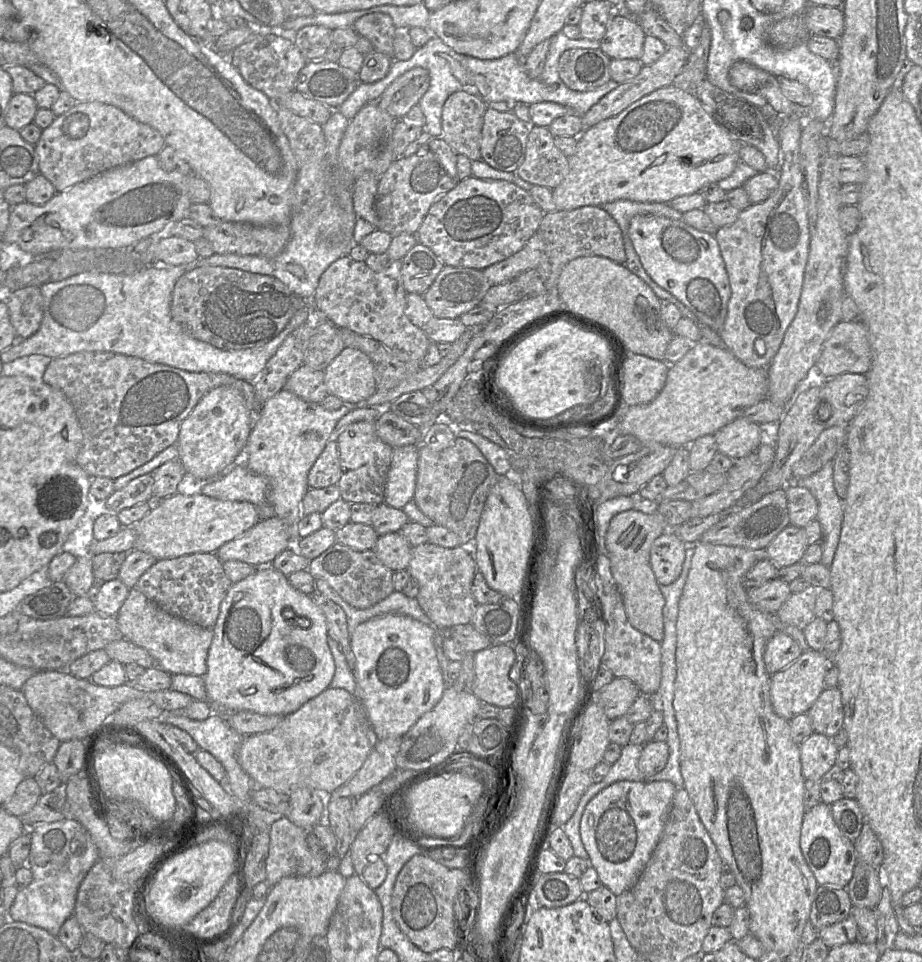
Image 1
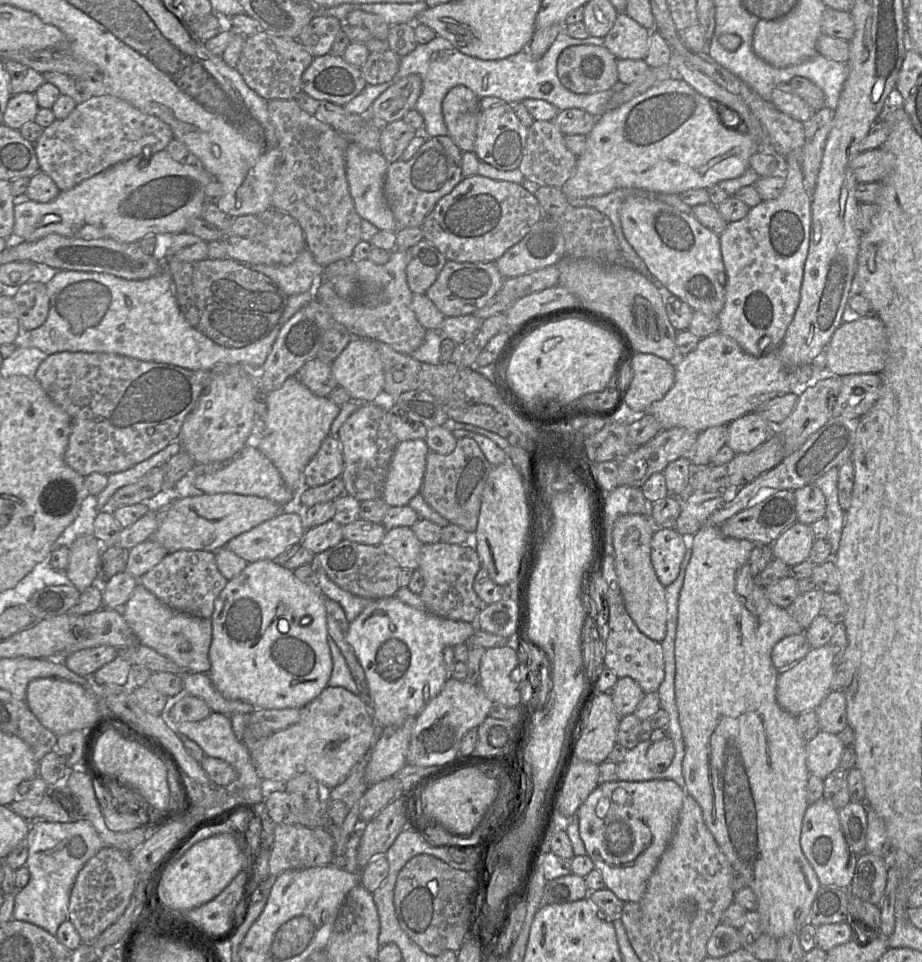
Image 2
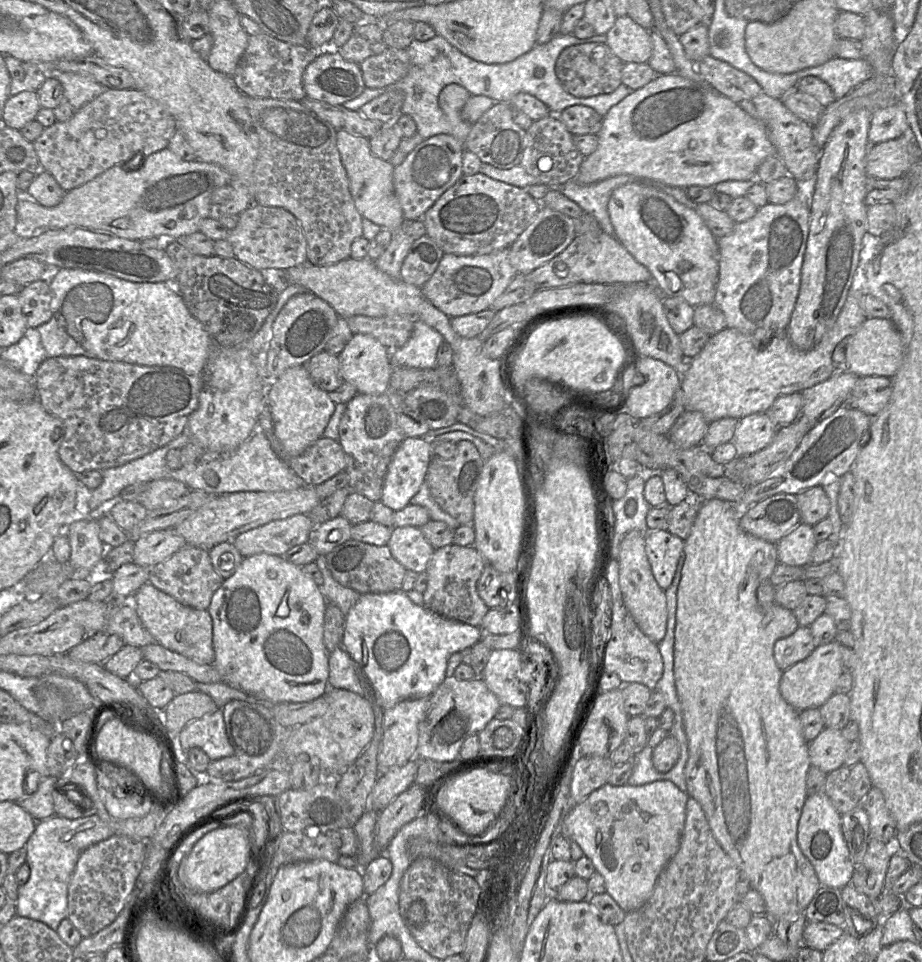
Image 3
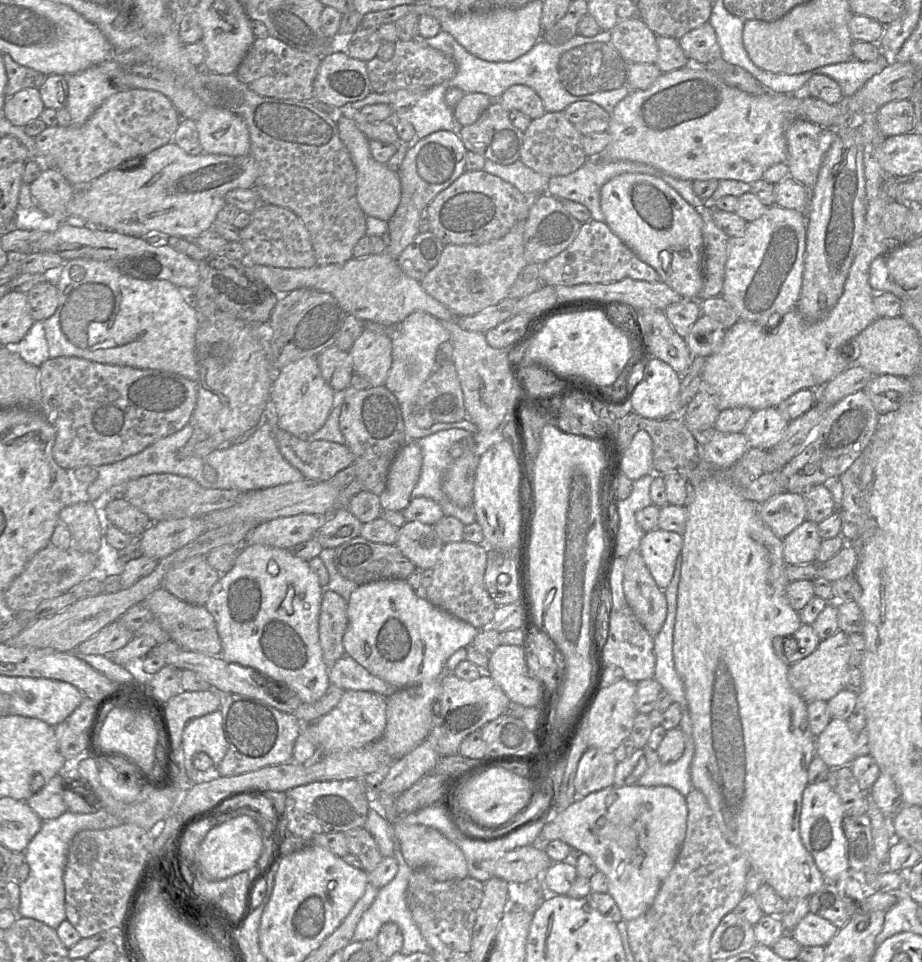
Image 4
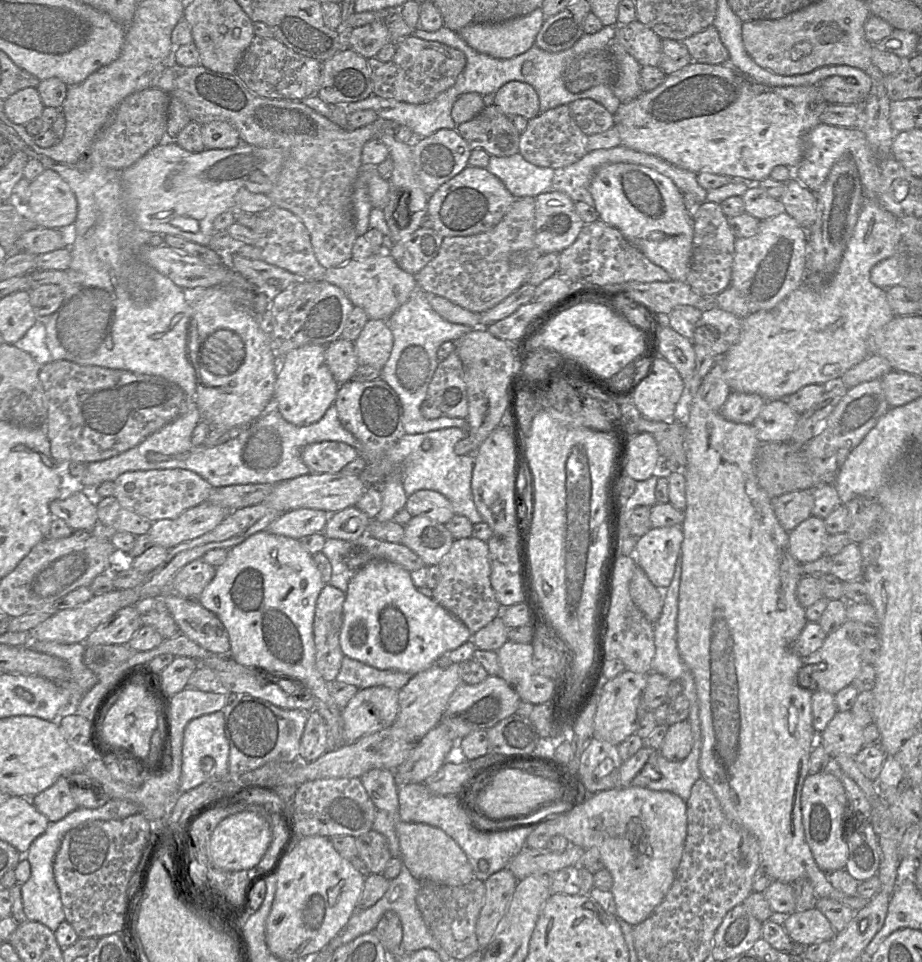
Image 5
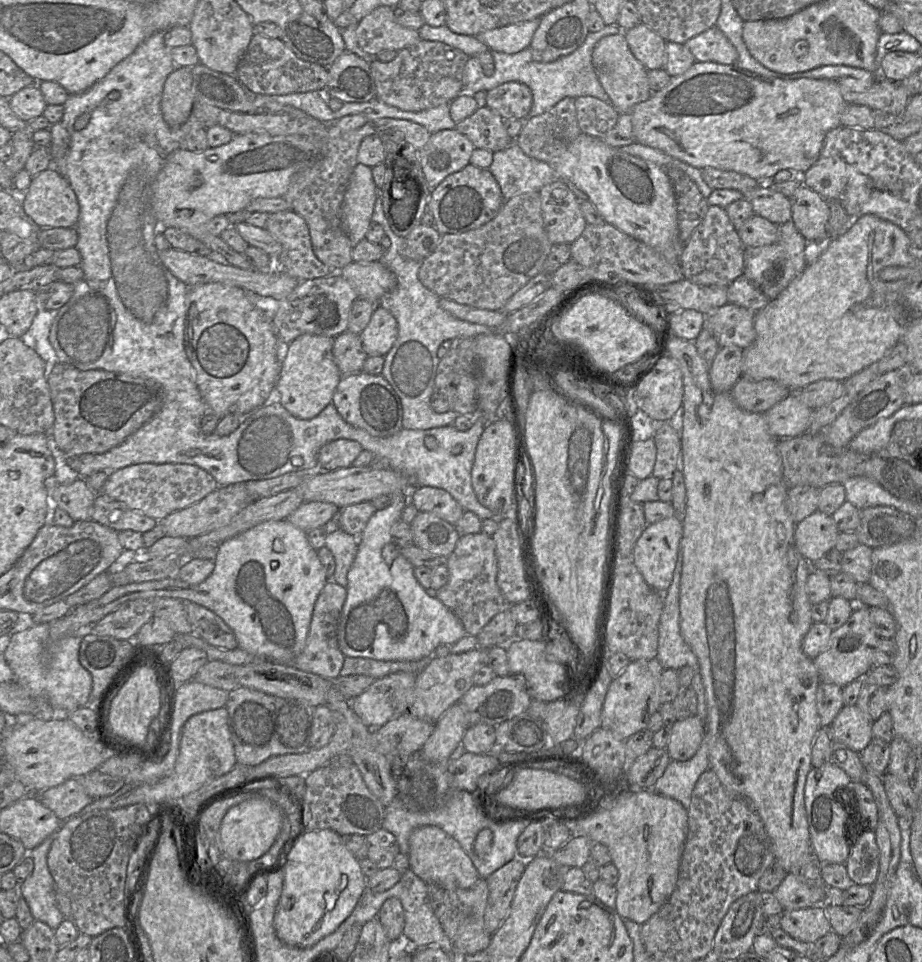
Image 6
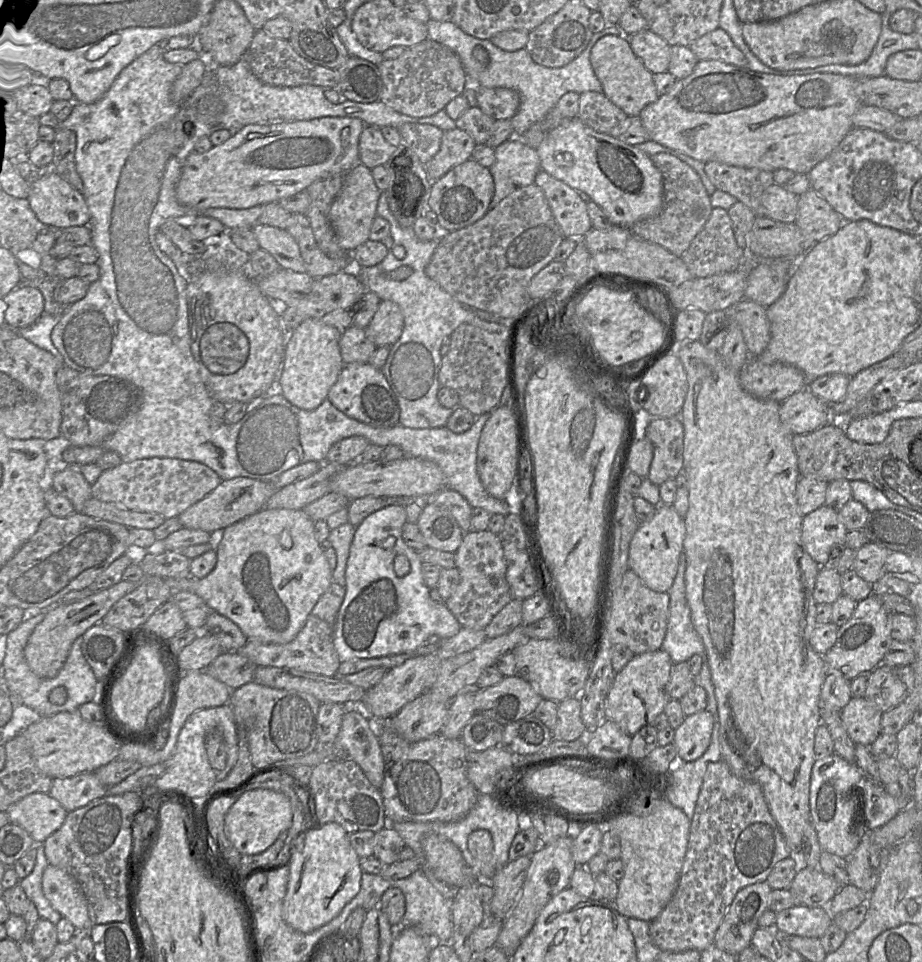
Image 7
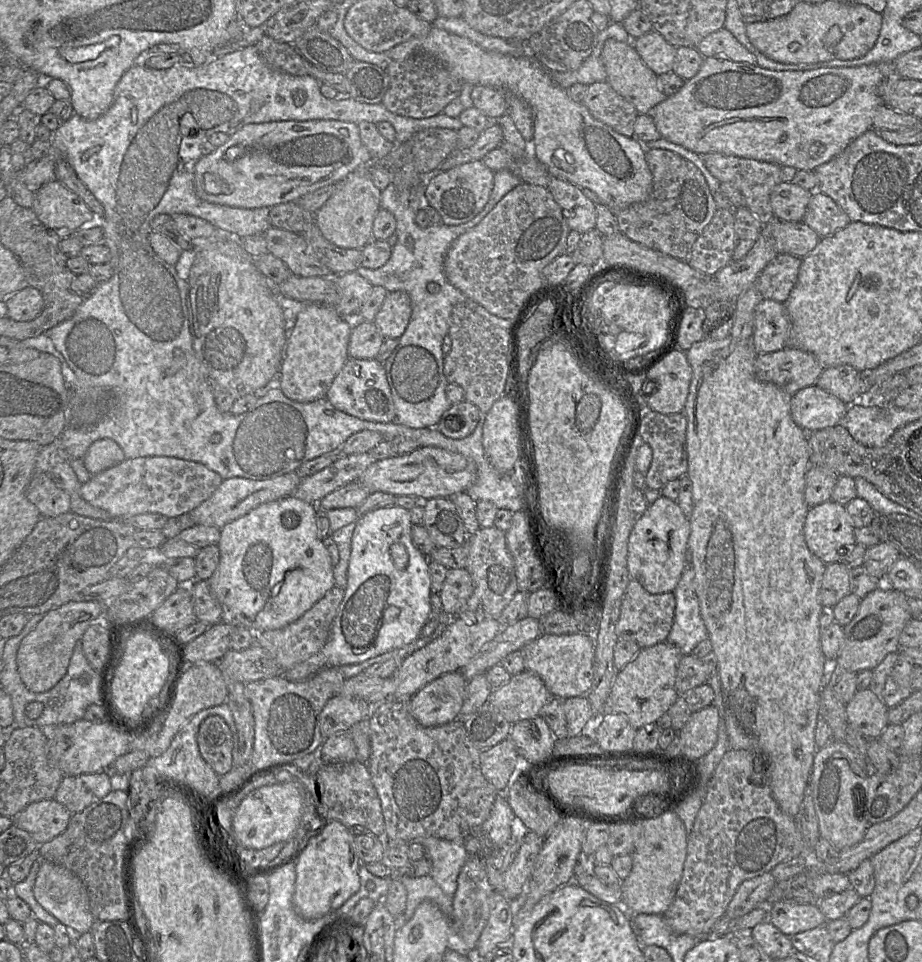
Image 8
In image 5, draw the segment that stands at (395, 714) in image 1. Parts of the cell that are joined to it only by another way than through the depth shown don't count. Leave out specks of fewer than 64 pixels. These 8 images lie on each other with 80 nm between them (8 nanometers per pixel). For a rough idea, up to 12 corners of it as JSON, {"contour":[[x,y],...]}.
{"contour":[[402,566],[350,579],[344,655],[410,674],[473,633]]}

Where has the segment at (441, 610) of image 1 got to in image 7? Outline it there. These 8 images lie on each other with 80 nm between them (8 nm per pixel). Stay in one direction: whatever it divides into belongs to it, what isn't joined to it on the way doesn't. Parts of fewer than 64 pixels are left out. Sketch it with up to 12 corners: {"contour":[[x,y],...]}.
{"contour":[[465,532],[444,603],[484,630],[513,599],[498,534]]}

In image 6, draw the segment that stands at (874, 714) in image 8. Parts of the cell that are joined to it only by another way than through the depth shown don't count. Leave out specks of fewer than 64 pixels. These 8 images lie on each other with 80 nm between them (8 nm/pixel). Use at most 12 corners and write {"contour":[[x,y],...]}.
{"contour":[[855,704],[826,729],[833,742],[861,753],[874,722]]}

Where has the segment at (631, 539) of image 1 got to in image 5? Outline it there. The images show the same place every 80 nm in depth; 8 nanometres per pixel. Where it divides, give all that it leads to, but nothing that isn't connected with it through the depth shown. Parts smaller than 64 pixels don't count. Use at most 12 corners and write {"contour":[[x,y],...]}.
{"contour":[[639,566],[630,580],[635,605],[654,624],[665,594]]}

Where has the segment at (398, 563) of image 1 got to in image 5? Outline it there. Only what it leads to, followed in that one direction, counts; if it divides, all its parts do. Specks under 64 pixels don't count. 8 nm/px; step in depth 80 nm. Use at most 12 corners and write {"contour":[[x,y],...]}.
{"contour":[[415,516],[402,544],[425,566],[438,565],[454,538],[445,524]]}

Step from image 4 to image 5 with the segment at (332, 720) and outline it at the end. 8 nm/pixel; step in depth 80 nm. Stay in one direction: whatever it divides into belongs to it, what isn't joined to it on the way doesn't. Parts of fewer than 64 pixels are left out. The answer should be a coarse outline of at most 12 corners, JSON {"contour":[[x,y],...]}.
{"contour":[[359,690],[342,709],[343,742],[391,727],[398,692]]}

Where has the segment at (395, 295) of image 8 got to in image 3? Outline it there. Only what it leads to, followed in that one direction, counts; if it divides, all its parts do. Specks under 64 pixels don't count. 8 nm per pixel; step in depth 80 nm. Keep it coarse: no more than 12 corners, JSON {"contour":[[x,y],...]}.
{"contour":[[354,334],[338,358],[358,394],[388,391],[391,351]]}

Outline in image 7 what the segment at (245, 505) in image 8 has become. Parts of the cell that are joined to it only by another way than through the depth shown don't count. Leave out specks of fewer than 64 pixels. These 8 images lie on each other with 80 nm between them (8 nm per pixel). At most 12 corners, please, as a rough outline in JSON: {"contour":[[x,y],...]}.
{"contour":[[221,481],[182,512],[183,528],[220,533],[261,510],[273,481]]}

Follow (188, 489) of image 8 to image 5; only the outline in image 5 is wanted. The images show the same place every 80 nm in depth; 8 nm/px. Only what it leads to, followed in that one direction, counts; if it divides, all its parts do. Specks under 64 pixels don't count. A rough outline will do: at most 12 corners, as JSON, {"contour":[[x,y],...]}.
{"contour":[[187,469],[128,471],[113,496],[156,522],[205,502],[212,486]]}

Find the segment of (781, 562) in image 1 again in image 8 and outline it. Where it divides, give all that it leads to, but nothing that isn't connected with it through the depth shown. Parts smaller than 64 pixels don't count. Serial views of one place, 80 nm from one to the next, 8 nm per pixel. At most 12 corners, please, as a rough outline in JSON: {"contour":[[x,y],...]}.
{"contour":[[846,507],[810,508],[804,534],[825,564],[857,544]]}

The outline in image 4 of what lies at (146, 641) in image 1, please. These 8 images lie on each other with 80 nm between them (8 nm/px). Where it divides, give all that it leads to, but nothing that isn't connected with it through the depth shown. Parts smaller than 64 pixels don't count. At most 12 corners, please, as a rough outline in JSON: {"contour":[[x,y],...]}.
{"contour":[[159,587],[144,601],[183,649],[221,656],[214,617],[204,605]]}

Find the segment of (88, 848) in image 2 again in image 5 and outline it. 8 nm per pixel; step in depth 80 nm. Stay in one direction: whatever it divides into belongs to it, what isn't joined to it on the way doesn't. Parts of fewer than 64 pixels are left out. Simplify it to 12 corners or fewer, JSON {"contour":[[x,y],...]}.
{"contour":[[128,799],[49,822],[25,854],[24,913],[55,932],[66,920],[53,863],[66,833],[86,821],[142,813]]}

